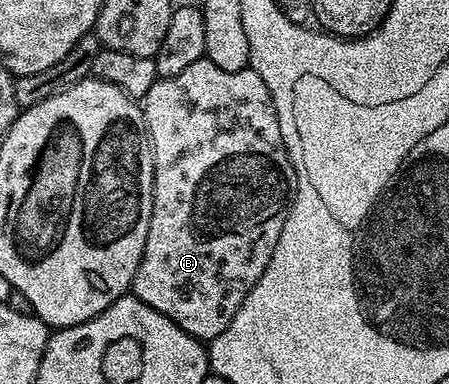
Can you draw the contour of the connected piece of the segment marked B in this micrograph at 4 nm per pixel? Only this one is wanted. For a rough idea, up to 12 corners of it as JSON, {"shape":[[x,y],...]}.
{"shape":[[201,59],[142,108],[130,293],[207,343],[296,197],[270,91]]}

